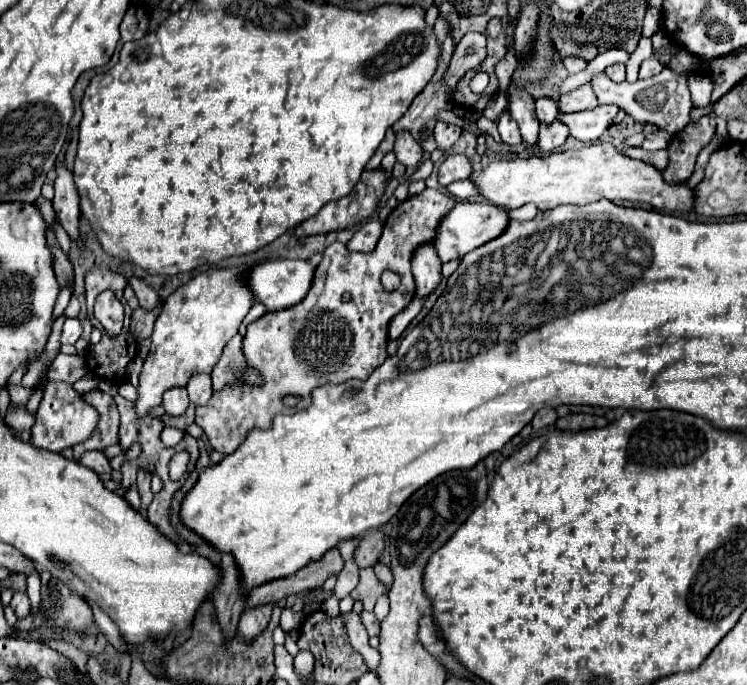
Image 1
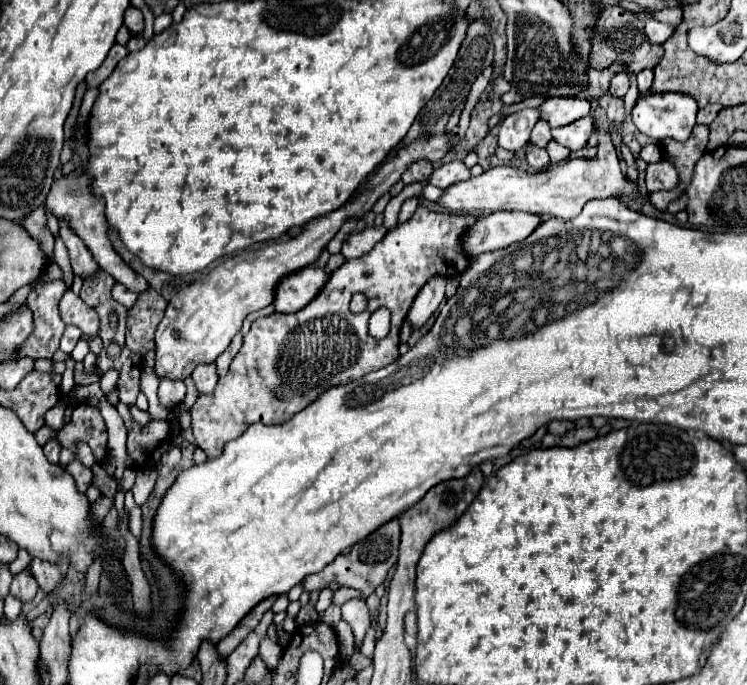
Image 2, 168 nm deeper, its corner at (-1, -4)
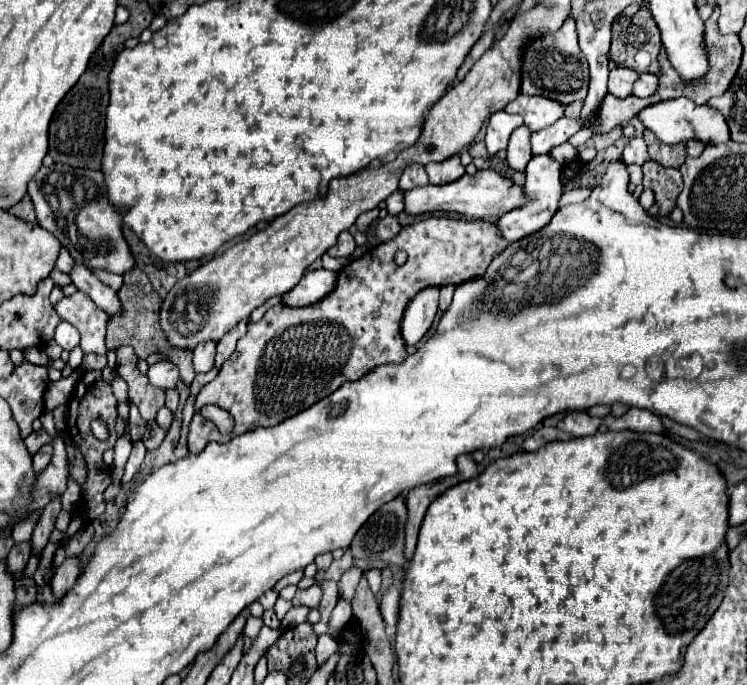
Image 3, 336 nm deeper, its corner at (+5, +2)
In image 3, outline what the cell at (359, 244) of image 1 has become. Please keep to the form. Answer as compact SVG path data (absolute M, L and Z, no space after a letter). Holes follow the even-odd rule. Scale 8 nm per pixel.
M344 231L344 233L340 233L336 245L332 249L328 249L328 255L332 255L332 257L348 257L354 249L356 249L354 237L348 231Z

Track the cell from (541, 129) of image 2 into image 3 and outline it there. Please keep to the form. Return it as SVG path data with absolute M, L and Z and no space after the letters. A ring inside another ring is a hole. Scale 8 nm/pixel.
M522 125L510 137L510 143L508 143L508 149L506 149L506 153L508 153L506 161L516 171L524 171L528 161L530 161L530 157L532 157L530 135L532 135L532 131L524 129L524 125Z

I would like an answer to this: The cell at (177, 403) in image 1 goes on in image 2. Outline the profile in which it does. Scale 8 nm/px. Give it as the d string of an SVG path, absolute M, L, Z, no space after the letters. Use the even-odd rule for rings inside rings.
M160 377L160 387L158 387L158 397L160 403L168 409L174 409L178 403L184 401L186 395L186 385L184 381L174 381L174 379L166 379Z

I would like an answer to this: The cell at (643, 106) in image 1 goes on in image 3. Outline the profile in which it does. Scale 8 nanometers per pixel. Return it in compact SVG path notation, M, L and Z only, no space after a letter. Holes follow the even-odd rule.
M678 97L672 101L658 101L656 105L648 105L638 113L640 123L650 129L660 141L674 145L680 141L690 141L690 139L700 139L706 145L718 145L726 143L730 139L728 133L728 123L720 113L708 105L696 105L694 101L688 101L686 97Z

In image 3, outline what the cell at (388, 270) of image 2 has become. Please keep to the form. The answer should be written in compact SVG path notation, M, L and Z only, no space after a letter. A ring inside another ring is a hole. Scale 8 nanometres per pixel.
M428 217L406 225L400 233L372 247L360 259L348 263L338 271L336 287L324 299L308 305L308 307L286 307L276 305L264 313L258 323L248 323L248 333L238 341L236 351L228 357L214 381L204 385L196 395L196 415L190 423L188 435L188 449L190 453L200 453L210 441L220 443L218 427L200 415L200 407L204 405L218 405L232 413L234 417L234 435L246 433L254 427L272 427L280 421L304 411L306 407L314 405L316 401L330 395L338 389L344 381L356 381L364 373L372 371L384 363L402 363L406 359L406 345L400 335L400 319L408 301L428 285L458 285L468 279L484 275L492 255L502 251L508 245L506 239L500 237L496 225L484 219L476 221L462 221L462 219L448 219L448 217ZM396 251L406 251L408 261L398 265L394 261Z

